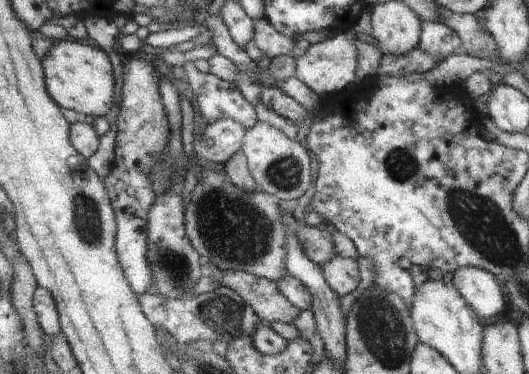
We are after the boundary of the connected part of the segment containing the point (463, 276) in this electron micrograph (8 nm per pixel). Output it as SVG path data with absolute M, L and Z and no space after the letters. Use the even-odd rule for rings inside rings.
M475 266L461 268L453 275L452 282L484 322L492 322L505 308L505 289L497 284L497 278Z

